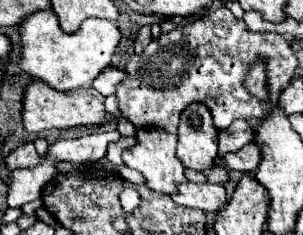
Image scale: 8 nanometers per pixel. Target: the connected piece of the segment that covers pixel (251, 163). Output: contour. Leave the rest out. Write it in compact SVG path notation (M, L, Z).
M248 143L246 147L242 147L236 153L228 153L224 157L216 157L216 165L224 167L224 169L234 169L234 171L242 171L242 173L252 173L256 171L260 163L260 151L254 143Z

